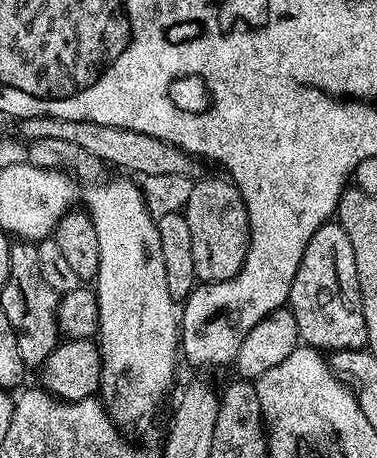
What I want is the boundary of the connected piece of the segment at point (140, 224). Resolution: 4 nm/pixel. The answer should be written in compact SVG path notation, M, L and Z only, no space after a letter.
M109 179L101 180L99 183L93 184L91 187L85 188L88 189L84 193L84 201L88 204L88 213L87 216L90 218L92 222L92 226L94 227L94 231L98 235L98 255L100 258L98 259L98 271L96 272L94 278L94 290L96 292L97 305L100 308L98 311L98 321L99 321L99 332L98 332L98 344L100 347L100 387L98 390L99 400L102 402L104 409L107 411L108 416L111 417L114 424L117 425L121 430L129 431L128 429L132 429L135 425L140 425L143 421L148 421L152 416L156 413L156 408L160 405L160 400L163 399L164 396L168 393L168 388L172 385L172 380L176 377L176 357L178 361L178 354L181 352L180 348L180 322L178 320L178 305L177 302L172 300L172 296L170 295L170 287L166 287L166 263L162 263L162 243L160 242L160 236L158 235L158 224L154 220L151 213L148 212L148 208L146 207L146 203L144 202L144 197L140 193L139 184L135 180L132 181L108 181Z

